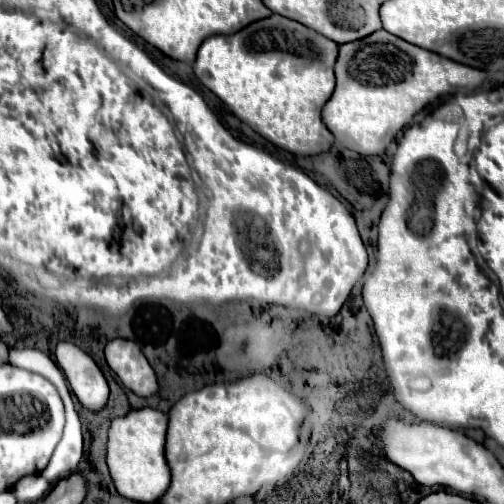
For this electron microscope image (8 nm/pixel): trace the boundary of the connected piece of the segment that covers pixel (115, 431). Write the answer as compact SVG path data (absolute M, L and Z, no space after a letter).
M143 407L129 411L125 417L113 419L107 441L107 465L113 485L119 495L137 503L155 503L171 483L171 473L165 461L167 413Z

